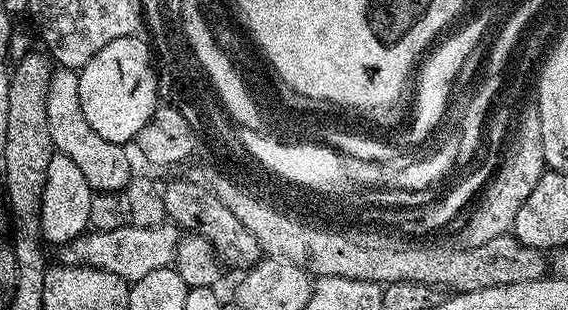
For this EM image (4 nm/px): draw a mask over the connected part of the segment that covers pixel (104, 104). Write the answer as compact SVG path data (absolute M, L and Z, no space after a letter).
M136 35L105 43L105 47L78 70L81 111L85 111L89 127L93 127L101 139L126 146L127 141L138 138L141 127L155 114L160 94L152 60L150 44Z

